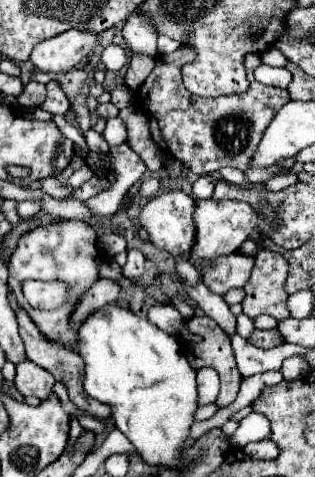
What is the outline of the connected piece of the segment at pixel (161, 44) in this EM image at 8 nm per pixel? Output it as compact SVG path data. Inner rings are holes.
M159 37L157 39L157 53L161 55L161 53L173 53L173 51L177 51L181 45L177 43L177 41L173 41L173 39L169 39L169 37Z

